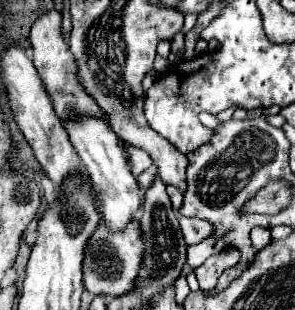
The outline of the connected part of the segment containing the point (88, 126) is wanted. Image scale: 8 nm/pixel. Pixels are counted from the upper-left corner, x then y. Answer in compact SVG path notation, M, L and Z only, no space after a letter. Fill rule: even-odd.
M72 117L70 123L64 123L72 145L76 147L84 167L90 173L92 183L96 183L100 191L100 201L102 201L102 213L106 219L106 225L114 231L120 231L126 227L128 221L138 217L138 207L140 207L140 189L134 179L134 175L128 169L128 161L122 155L122 143L114 131L102 123L102 119L92 119L92 117Z

